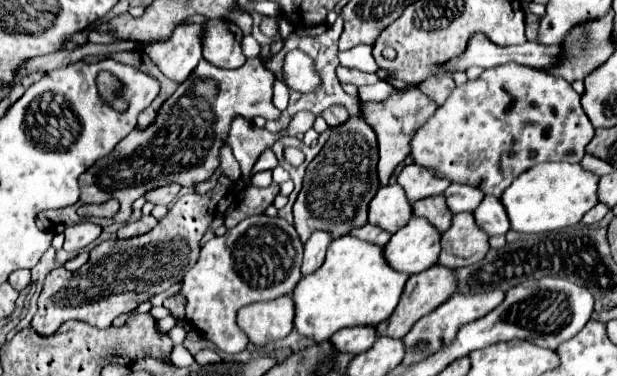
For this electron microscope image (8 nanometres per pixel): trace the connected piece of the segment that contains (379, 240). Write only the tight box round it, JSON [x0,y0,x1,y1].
[350,225,390,247]

